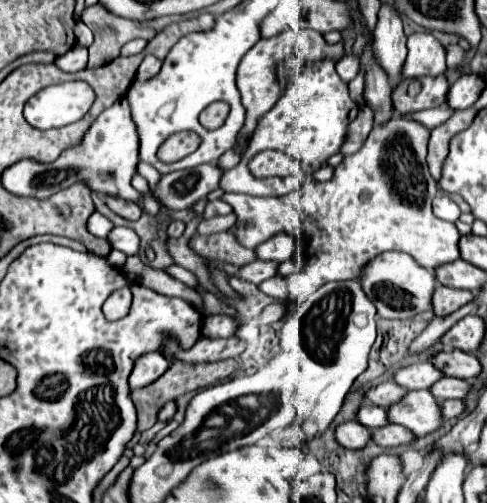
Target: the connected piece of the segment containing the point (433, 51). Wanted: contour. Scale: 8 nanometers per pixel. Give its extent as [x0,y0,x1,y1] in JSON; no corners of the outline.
[402,33,440,77]

